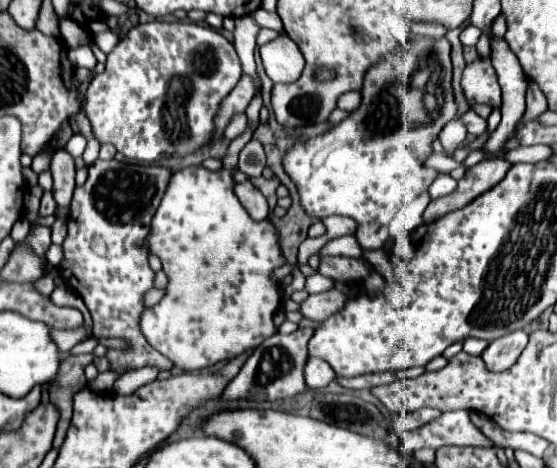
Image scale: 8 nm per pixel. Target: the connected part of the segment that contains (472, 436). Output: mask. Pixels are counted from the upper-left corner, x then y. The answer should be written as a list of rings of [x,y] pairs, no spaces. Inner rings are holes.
[[[469,410],[443,412],[431,424],[413,430],[401,432],[399,438],[409,452],[421,448],[439,450],[441,446],[473,446],[473,448],[495,448],[495,442],[489,440],[469,418]]]

